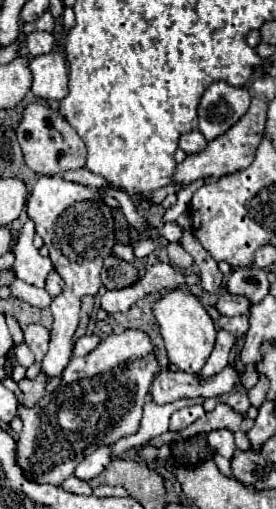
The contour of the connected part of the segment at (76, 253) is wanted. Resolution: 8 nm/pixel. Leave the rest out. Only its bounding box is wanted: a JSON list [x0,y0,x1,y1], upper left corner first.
[26,176,114,378]

